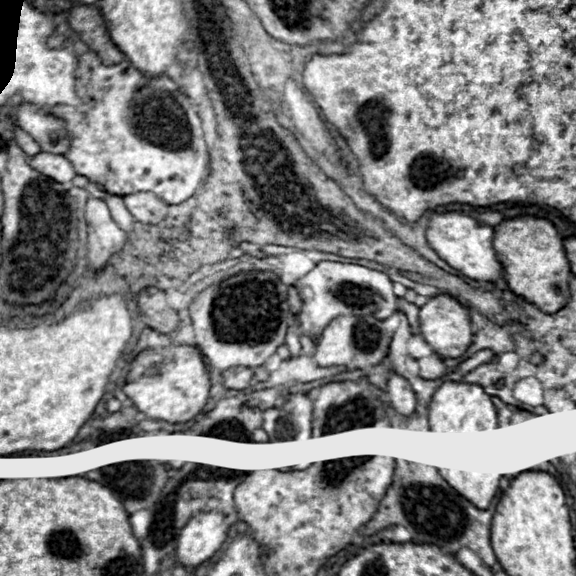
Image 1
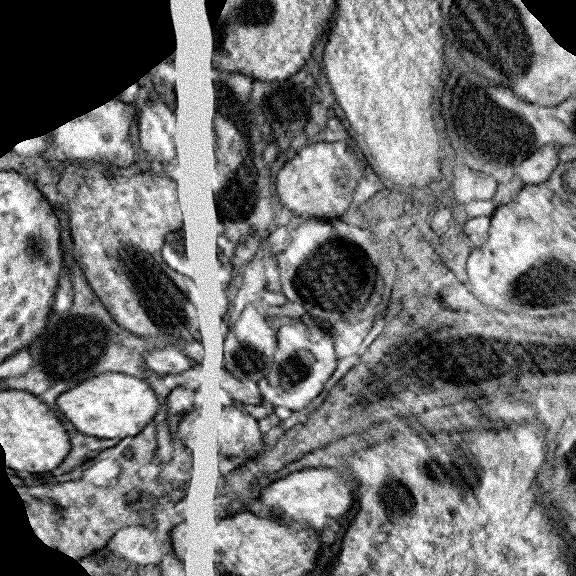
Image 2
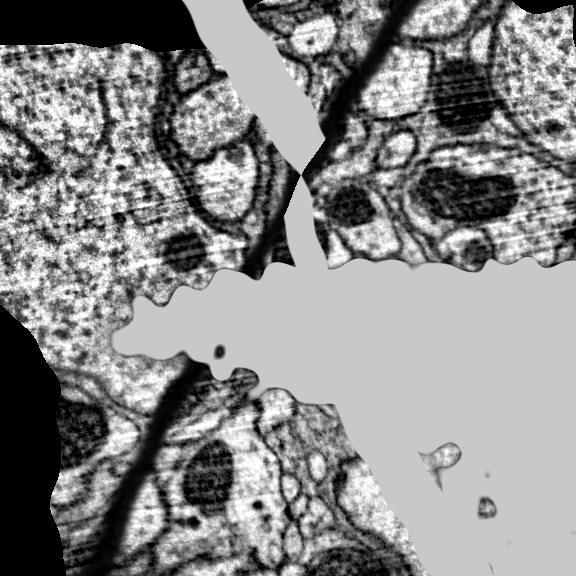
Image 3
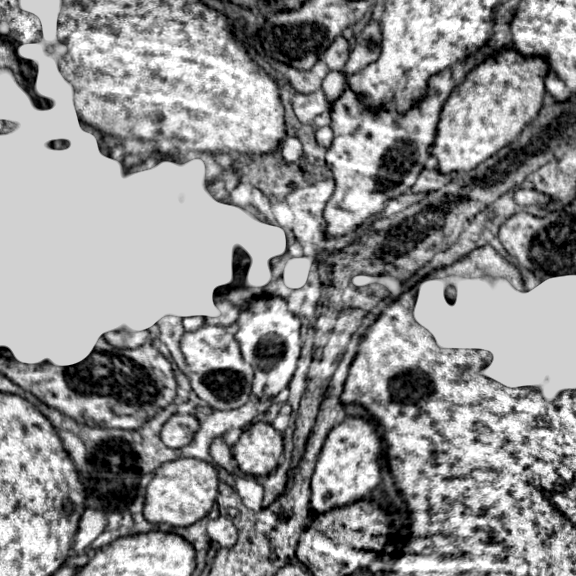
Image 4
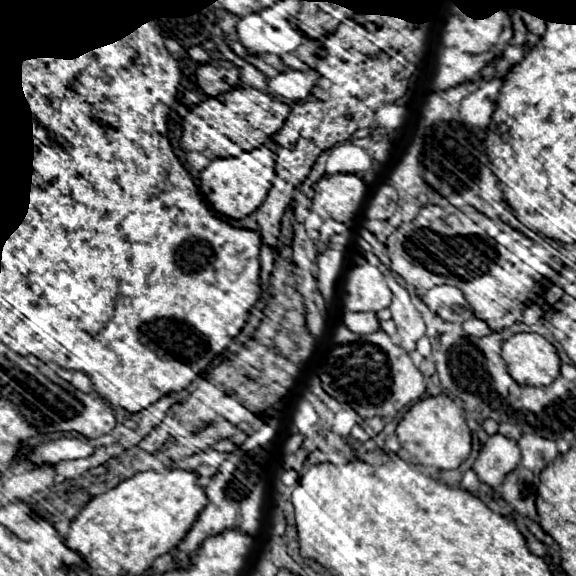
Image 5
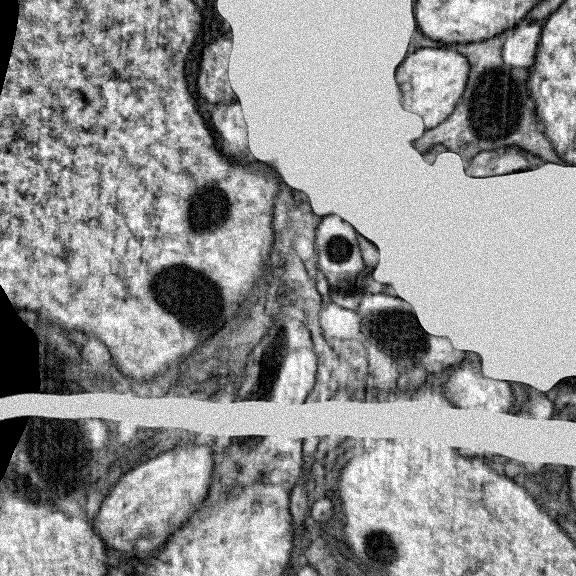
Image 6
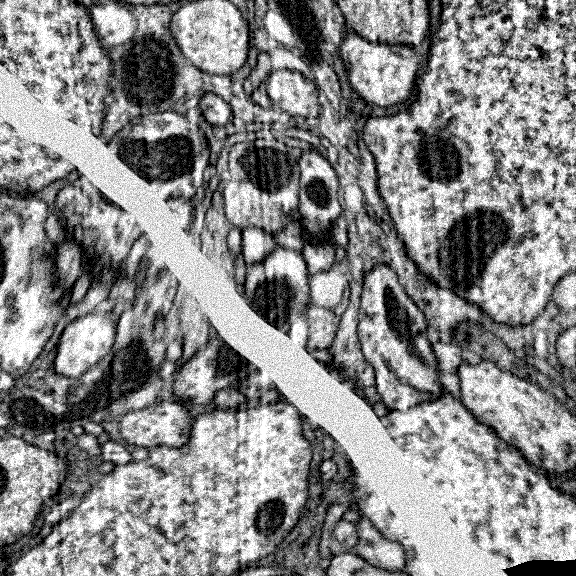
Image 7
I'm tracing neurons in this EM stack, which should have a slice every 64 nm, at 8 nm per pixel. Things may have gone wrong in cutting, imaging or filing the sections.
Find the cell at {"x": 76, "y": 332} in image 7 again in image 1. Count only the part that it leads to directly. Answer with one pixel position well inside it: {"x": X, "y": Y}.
{"x": 202, "y": 536}

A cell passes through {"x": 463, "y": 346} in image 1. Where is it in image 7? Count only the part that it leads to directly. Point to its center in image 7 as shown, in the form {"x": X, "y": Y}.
{"x": 294, "y": 94}

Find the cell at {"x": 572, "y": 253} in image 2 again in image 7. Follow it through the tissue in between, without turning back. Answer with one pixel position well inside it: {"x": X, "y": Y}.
{"x": 391, "y": 334}

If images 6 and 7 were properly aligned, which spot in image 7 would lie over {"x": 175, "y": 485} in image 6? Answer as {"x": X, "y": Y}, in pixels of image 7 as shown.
{"x": 503, "y": 407}

